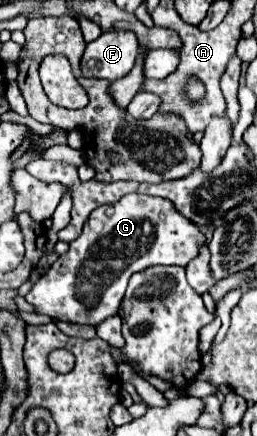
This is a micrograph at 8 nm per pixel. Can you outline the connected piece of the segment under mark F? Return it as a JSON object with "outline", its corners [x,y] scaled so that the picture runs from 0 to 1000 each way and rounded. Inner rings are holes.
{"outline":[[[420,71],[335,103],[311,135],[311,163],[327,177],[459,186],[498,172],[537,126],[529,80],[506,71]]]}

